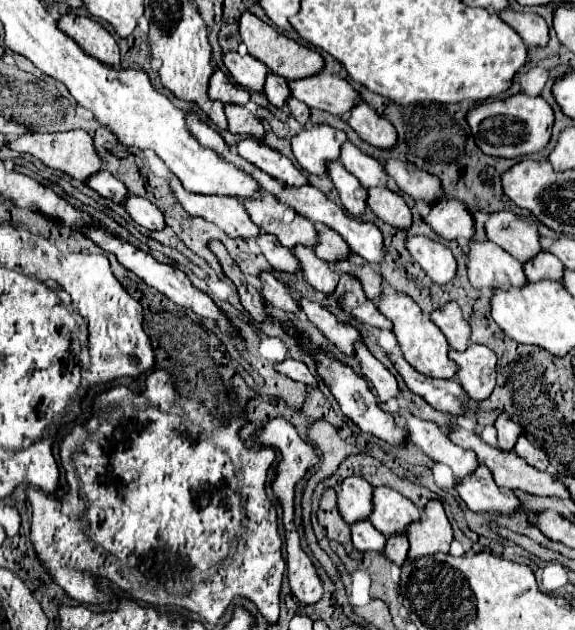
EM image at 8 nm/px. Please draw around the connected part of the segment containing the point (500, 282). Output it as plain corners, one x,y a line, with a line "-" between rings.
470,241
468,277
474,287
484,291
522,287
526,283
522,263
492,241

